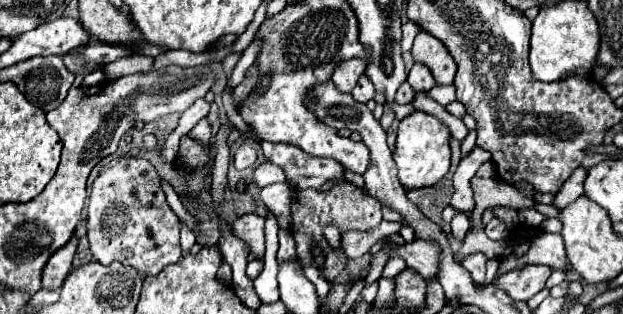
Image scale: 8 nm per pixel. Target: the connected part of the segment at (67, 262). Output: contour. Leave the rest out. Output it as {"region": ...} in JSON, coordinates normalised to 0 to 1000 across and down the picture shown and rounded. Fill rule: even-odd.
{"region":[[[117,752],[101,790],[95,790],[75,834],[72,860],[69,860],[69,917],[79,924],[95,924],[101,892],[108,885],[108,873],[114,866],[114,828],[120,815],[127,764]]]}

